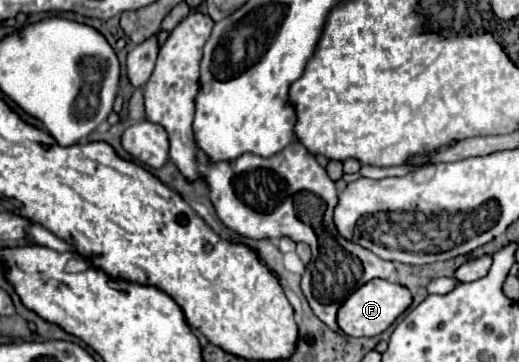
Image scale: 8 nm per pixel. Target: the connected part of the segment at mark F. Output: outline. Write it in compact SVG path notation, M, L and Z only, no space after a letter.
M372 279L364 283L360 289L356 289L342 303L342 307L338 309L338 325L350 337L362 337L362 335L374 337L386 331L410 307L410 303L412 303L412 295L404 285L386 279Z

